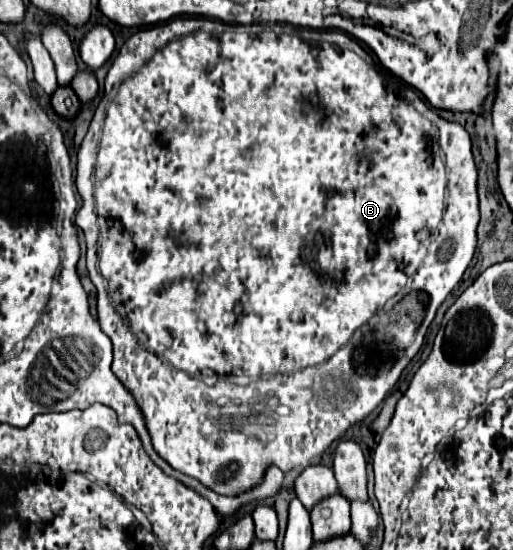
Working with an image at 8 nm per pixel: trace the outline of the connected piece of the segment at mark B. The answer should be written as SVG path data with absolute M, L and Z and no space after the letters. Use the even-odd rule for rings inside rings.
M177 17L153 29L141 29L125 41L113 61L105 87L117 89L117 95L101 103L105 111L93 117L79 153L77 189L81 191L83 207L75 223L85 235L86 266L97 287L99 323L113 341L113 373L143 413L153 449L175 471L195 477L219 495L235 497L257 487L271 465L283 473L307 465L311 459L323 455L333 441L339 441L351 425L371 415L393 391L403 369L420 351L439 305L461 281L477 247L477 167L471 155L469 133L459 123L441 119L403 81L385 83L377 65L365 55L357 55L363 51L357 41L352 39L349 43L349 36L338 30L309 29L309 39L303 39L293 31L283 33L273 27L257 27L255 35L249 27L241 31L241 27L199 17ZM123 67L129 69L123 73ZM407 273L411 273L408 281ZM405 285L408 292L423 293L423 307L429 311L423 313L423 319L417 315L419 311L413 311L413 293L403 295L401 289ZM381 353L393 353L393 357L381 357ZM235 369L243 375L233 375L234 383L230 377L226 383L217 381L218 375L229 375Z

